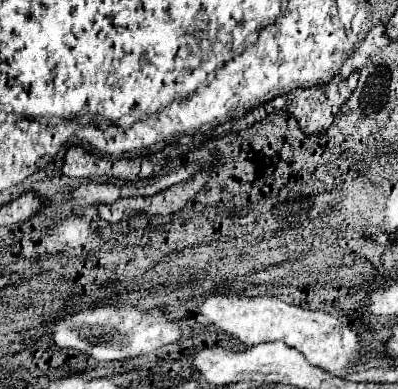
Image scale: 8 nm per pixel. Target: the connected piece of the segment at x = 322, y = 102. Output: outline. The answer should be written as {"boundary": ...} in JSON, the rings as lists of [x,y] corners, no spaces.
{"boundary":[[[353,71],[349,75],[349,79],[341,79],[337,75],[335,79],[331,79],[331,83],[327,83],[323,87],[295,89],[295,91],[291,91],[291,93],[287,93],[287,95],[281,97],[279,109],[285,111],[285,113],[289,113],[289,115],[293,115],[305,135],[323,135],[333,125],[333,121],[339,115],[339,111],[345,105],[345,101],[351,97],[351,93],[353,93],[353,89],[357,85],[357,79],[359,79],[359,71]]]}

